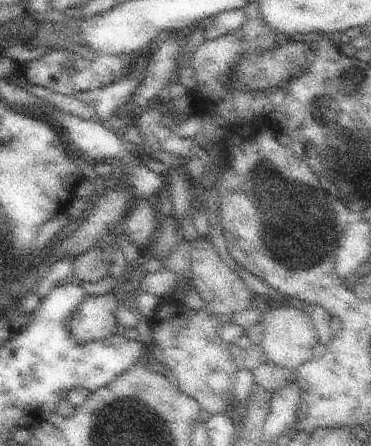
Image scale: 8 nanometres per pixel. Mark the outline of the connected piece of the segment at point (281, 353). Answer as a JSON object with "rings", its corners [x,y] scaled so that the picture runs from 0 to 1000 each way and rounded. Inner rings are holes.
{"rings":[[[725,673],[704,713],[709,713],[709,731],[714,731],[704,780],[720,794],[725,816],[741,816],[752,825],[774,825],[779,834],[801,834],[817,816],[844,807],[844,785],[860,771],[860,753],[844,731],[844,717],[833,713],[833,704],[822,695],[801,695],[784,686],[752,691],[741,677]]]}

